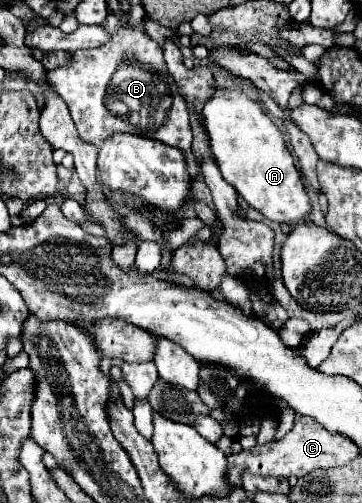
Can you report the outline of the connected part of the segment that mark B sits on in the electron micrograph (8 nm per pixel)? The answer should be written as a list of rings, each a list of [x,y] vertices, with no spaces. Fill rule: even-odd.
[[[124,27],[112,41],[98,49],[80,49],[72,53],[70,67],[48,71],[58,95],[66,101],[80,137],[100,149],[112,133],[132,133],[162,141],[186,151],[190,175],[196,179],[198,165],[192,155],[192,131],[186,101],[180,97],[174,79],[170,77],[162,49],[146,33],[136,27]]]

